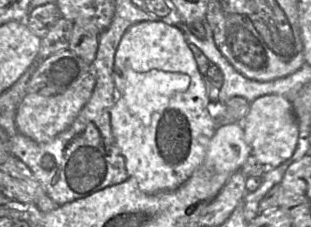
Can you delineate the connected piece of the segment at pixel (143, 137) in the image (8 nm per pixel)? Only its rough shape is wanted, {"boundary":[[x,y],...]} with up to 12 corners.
{"boundary":[[130,26],[111,130],[146,194],[173,191],[216,131],[183,32]]}

